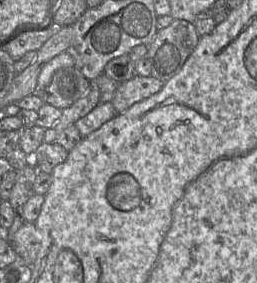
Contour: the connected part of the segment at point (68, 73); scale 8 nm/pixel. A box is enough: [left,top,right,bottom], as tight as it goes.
[39,67,91,110]

